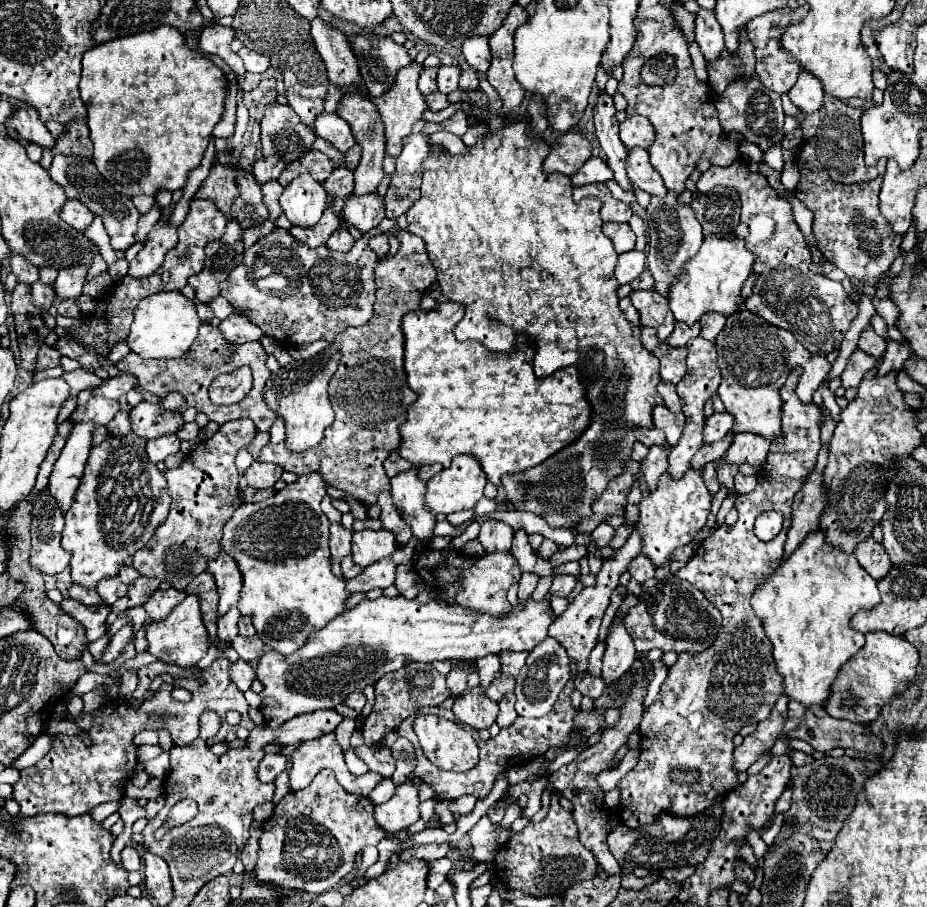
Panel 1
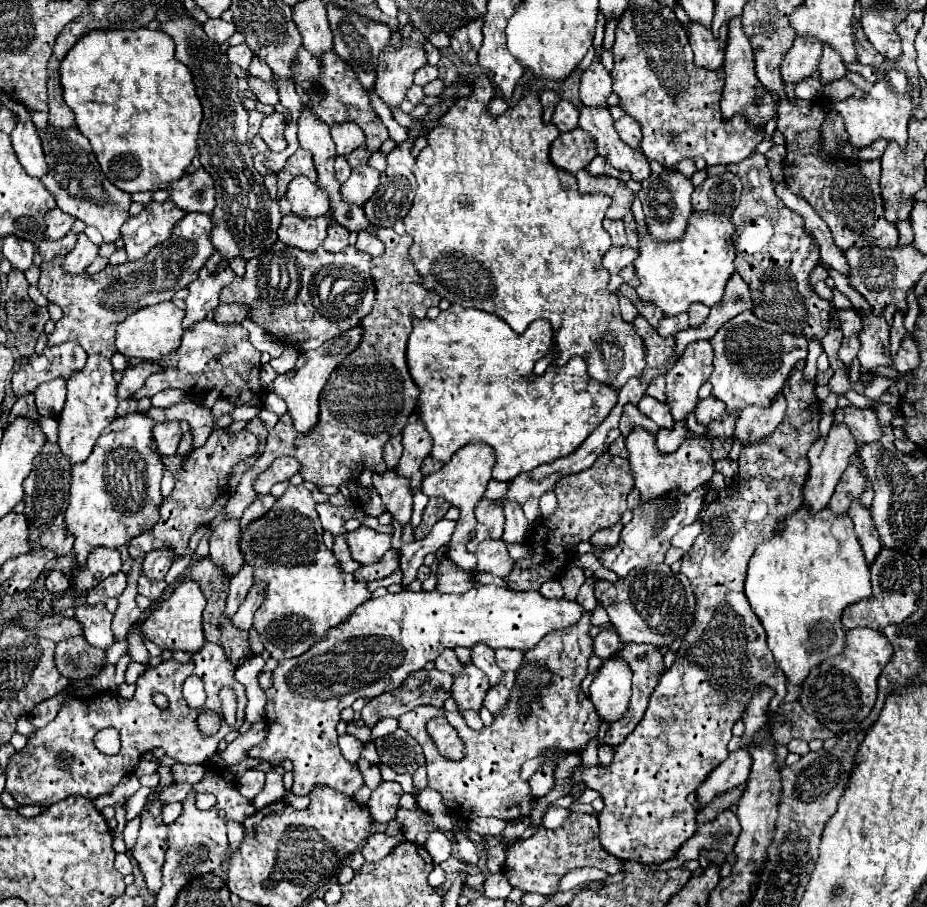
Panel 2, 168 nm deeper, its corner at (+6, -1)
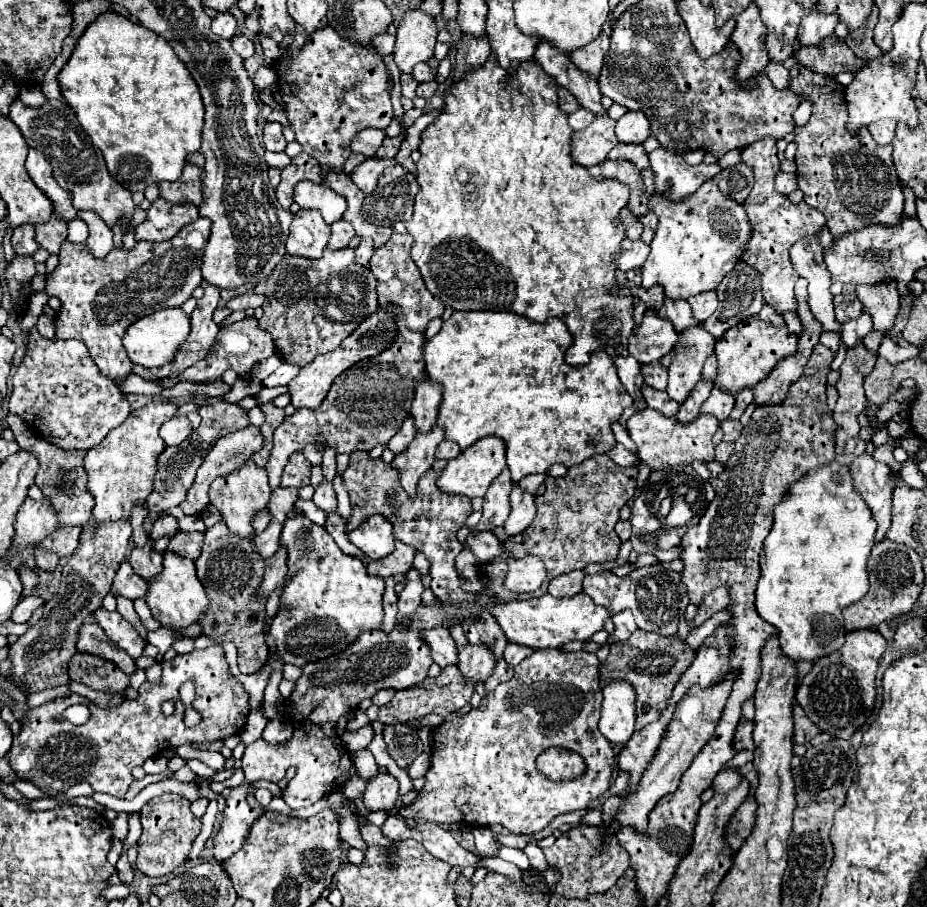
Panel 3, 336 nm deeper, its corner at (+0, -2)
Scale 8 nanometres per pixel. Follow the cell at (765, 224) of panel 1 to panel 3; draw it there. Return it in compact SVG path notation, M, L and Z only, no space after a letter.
M761 137L753 145L747 145L743 149L743 163L753 167L753 173L755 173L755 187L749 193L747 201L743 203L743 207L749 215L749 223L753 227L751 239L743 253L743 261L753 265L761 273L765 301L769 305L777 307L779 313L785 313L785 311L793 311L797 307L795 293L793 293L797 275L789 261L789 247L803 237L819 235L821 227L825 225L825 217L817 209L809 207L807 203L791 203L785 195L775 191L773 177L779 171L775 143L777 143L777 139L773 139L773 137Z

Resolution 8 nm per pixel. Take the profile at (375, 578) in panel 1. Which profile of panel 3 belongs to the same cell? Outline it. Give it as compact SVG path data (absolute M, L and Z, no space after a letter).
M395 541L395 551L383 559L369 561L367 573L375 575L375 577L389 577L389 575L397 575L397 573L405 575L413 567L415 553L417 551L411 545L405 545L403 541Z

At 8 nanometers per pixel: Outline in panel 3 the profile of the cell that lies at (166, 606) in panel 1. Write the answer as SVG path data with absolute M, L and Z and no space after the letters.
M147 539L145 547L133 547L131 555L129 555L129 563L135 569L135 573L139 573L143 579L151 579L161 571L161 561L163 561L163 553L153 549L153 541Z

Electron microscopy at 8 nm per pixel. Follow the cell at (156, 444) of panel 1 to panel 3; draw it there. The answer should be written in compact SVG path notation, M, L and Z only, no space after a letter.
M175 415L161 427L161 437L167 445L179 445L189 437L189 433L191 433L191 423L187 415Z

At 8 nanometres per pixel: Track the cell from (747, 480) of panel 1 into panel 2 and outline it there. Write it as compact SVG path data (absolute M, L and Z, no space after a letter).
M725 458L725 460L715 462L715 472L721 472L725 478L735 478L739 472L739 464L733 462L731 458Z

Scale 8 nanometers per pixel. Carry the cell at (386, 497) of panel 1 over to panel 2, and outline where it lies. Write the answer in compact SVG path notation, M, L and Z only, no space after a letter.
M393 470L385 472L383 476L373 474L373 486L379 492L385 510L401 524L405 526L411 518L411 506L413 506L413 494L409 492L409 480L399 478Z

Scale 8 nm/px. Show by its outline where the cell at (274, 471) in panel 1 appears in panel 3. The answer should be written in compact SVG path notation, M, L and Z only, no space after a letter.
M293 453L289 457L289 463L283 469L281 487L305 487L311 479L311 463L303 457L303 453Z

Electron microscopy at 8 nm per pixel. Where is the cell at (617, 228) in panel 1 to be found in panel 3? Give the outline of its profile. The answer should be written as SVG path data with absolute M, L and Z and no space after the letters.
M629 209L621 211L621 221L625 225L625 231L627 231L629 239L639 239L641 237L643 225L641 225L641 221L637 217L633 217L633 213L629 213Z

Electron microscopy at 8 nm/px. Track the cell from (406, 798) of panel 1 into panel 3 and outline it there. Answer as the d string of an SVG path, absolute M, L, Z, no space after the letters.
M377 773L377 777L367 781L367 787L363 791L363 803L369 811L377 809L391 811L395 807L397 797L399 797L399 783L389 773Z

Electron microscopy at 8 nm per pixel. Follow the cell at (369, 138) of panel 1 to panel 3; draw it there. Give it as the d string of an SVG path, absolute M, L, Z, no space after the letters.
M325 25L325 29L317 29L317 33L307 35L307 41L297 53L291 53L289 47L281 47L281 57L275 61L275 71L277 71L277 89L285 103L285 113L289 125L295 131L295 139L301 143L305 153L309 153L319 161L323 181L329 175L329 169L343 172L343 165L351 153L349 147L351 140L359 131L366 128L385 130L393 119L393 107L391 107L393 81L385 67L383 57L373 45L357 45L345 41L331 25Z

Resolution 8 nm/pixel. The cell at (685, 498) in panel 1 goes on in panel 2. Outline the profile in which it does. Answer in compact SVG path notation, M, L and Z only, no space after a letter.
M635 428L627 436L625 446L629 452L629 464L631 464L635 488L641 492L641 502L649 502L653 498L665 496L675 488L689 494L701 484L707 484L715 472L711 458L711 442L705 436L695 436L689 442L683 442L679 450L673 454L659 454L655 448L655 436L645 432L643 428Z

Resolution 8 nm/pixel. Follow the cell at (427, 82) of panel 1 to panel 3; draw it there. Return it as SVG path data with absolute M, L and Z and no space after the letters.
M417 63L415 67L413 67L413 77L419 81L419 83L423 83L423 81L433 81L435 79L435 69L431 69L427 63Z

